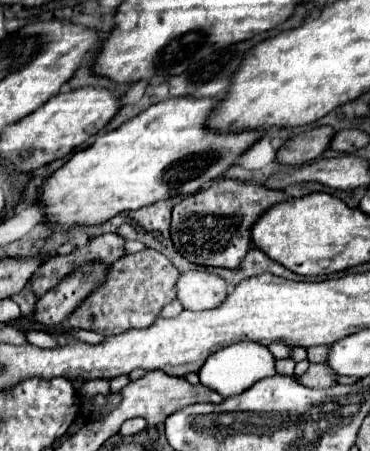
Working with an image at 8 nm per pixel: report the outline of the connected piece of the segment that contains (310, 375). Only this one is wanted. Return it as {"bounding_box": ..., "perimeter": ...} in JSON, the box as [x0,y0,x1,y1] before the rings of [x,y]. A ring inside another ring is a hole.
{"bounding_box":[293,364,335,388],"perimeter":[[[311,364],[303,376],[293,376],[299,384],[311,388],[329,388],[335,384],[335,372],[327,364]]]}

